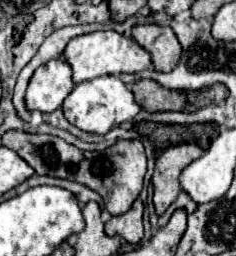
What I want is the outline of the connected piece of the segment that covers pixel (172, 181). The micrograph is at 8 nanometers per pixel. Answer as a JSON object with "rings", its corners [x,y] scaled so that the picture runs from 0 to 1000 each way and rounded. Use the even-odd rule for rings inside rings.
{"rings":[[[767,559],[699,582],[674,621],[648,676],[648,801],[665,840],[691,840],[699,816],[750,777],[767,723],[758,684],[767,668],[826,621],[843,621],[869,590],[835,559]]]}

